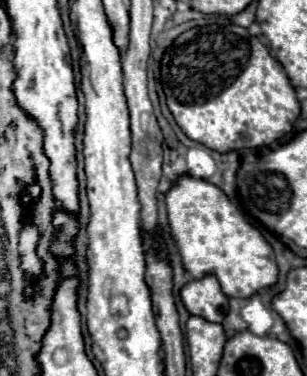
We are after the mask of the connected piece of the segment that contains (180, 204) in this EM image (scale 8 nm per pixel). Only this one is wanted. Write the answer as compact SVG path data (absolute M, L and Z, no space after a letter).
M182 174L166 194L170 234L192 278L214 274L228 298L248 298L278 280L274 250L228 196L208 180Z

